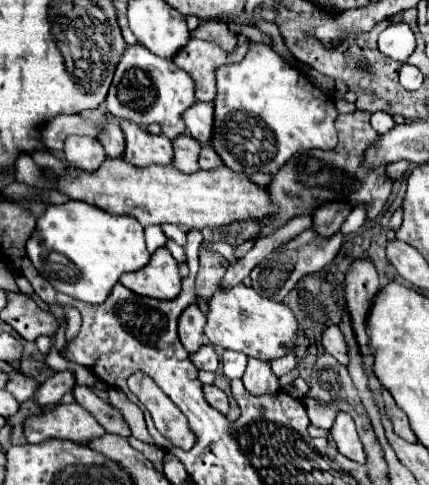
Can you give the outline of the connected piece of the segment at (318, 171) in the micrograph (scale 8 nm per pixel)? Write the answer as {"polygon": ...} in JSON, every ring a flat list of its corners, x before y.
{"polygon":[[350,112,350,114,338,114,336,118,336,130,338,130,338,146,334,150,304,150,294,154,276,174,272,174,272,182,266,186,268,198,272,206,276,206,276,214,266,216,260,220,260,232,246,240,235,248,235,257,240,259,254,246,256,238,268,236,274,230,278,230,282,224,286,224,294,214,308,212,314,208,316,202,326,202,330,198,350,198,350,202,366,204,368,206,368,218,374,218,382,206,386,204,392,180,384,174,384,166,378,170,364,170,362,166,362,154,366,146,372,144,372,140,378,138,378,132,370,126,370,112]]}

